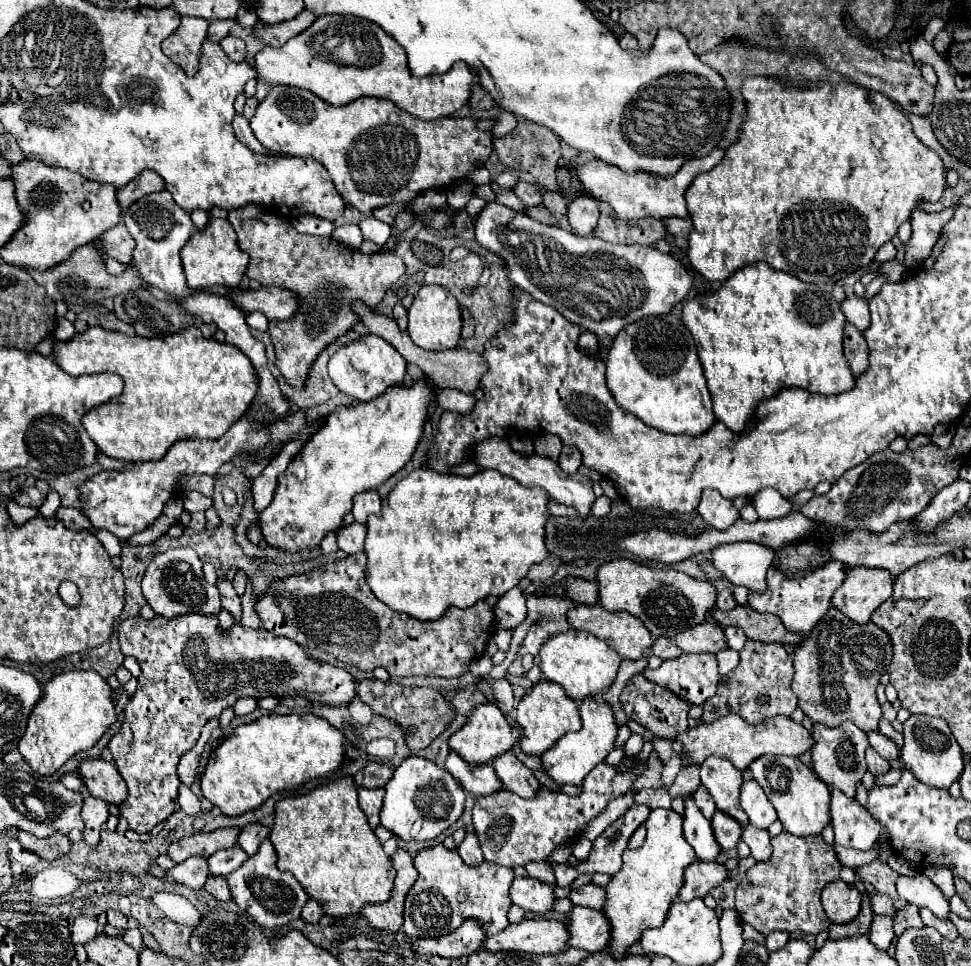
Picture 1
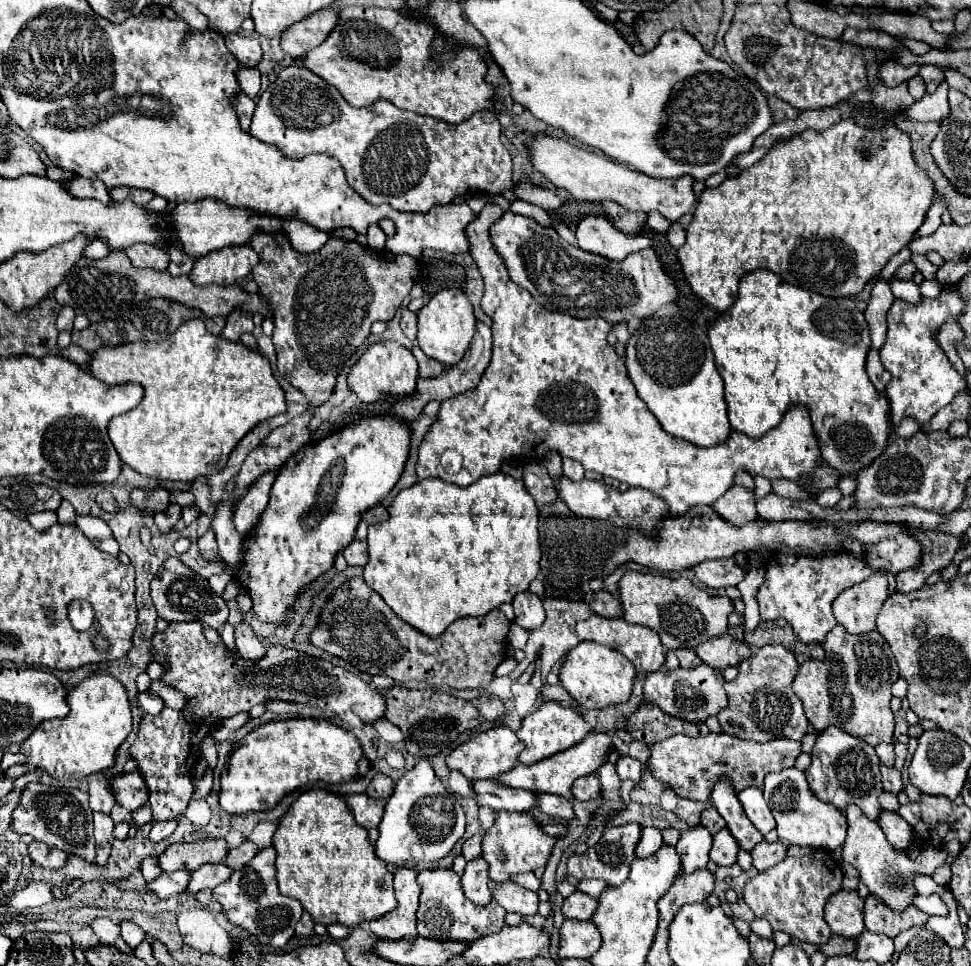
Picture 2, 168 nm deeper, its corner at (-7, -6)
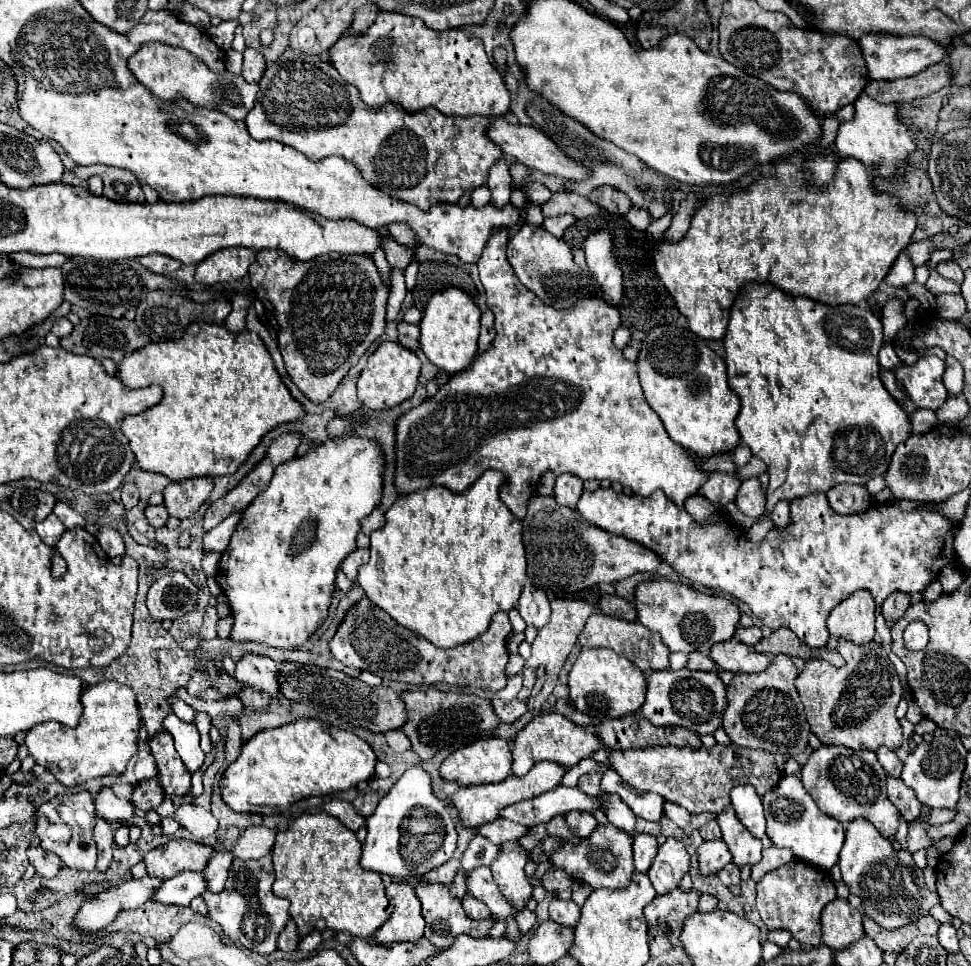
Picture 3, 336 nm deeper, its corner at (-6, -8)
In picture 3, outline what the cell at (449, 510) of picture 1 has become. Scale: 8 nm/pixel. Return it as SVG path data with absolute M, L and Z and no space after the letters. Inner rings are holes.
M484 472L468 490L464 490L462 494L454 494L448 488L442 486L430 486L422 492L412 492L412 494L404 494L400 496L390 510L386 512L386 526L380 530L374 530L370 534L370 562L366 566L360 568L358 572L358 582L364 588L366 596L370 598L372 604L384 608L398 624L410 628L416 634L422 634L428 642L432 642L438 648L454 648L458 644L464 644L468 640L474 640L476 636L480 636L482 632L486 632L492 614L496 614L498 610L512 610L518 604L520 592L524 588L524 580L528 578L526 574L526 548L522 544L522 520L518 520L512 510L502 502L500 498L500 488L506 484L506 476L502 476L502 472Z

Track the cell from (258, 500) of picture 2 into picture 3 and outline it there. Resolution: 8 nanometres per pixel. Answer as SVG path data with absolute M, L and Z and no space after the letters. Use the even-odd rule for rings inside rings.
M238 510L238 512L230 514L230 516L228 516L224 522L220 522L214 530L210 530L210 532L204 534L204 552L210 552L210 550L214 550L214 552L224 552L224 548L226 548L228 542L230 542L230 536L232 536L236 524L238 524L240 518L242 518L242 512L244 512L244 510Z

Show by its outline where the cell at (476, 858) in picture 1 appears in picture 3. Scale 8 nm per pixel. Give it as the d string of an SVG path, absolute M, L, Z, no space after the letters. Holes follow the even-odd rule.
M464 894L464 898L462 898L462 908L466 910L466 914L470 916L470 918L474 918L474 920L478 920L478 918L488 918L490 916L490 910L486 908L486 904L482 904L482 900L478 900L478 898L474 898L472 894Z

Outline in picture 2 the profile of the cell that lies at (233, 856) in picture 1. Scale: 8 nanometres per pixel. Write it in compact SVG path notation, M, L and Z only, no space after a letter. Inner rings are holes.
M223 862L221 864L207 864L207 866L201 866L199 870L191 872L191 882L187 884L187 890L189 894L197 894L199 890L213 890L215 886L219 886L221 882L225 882L229 876L231 876L231 868L227 868Z

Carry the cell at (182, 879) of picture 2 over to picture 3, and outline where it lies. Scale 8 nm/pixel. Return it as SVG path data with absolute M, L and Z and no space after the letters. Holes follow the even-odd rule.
M144 876L140 880L128 880L116 888L110 888L102 894L96 894L94 900L84 902L80 912L76 914L76 926L84 932L100 932L104 930L118 912L132 910L148 902L154 892L162 886L162 878Z

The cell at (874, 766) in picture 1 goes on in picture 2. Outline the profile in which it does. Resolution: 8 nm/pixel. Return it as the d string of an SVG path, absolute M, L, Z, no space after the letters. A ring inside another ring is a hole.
M881 764L881 774L883 774L883 788L885 788L887 792L899 794L899 792L905 790L905 784L903 784L903 780L901 780L901 772L899 772L899 770Z

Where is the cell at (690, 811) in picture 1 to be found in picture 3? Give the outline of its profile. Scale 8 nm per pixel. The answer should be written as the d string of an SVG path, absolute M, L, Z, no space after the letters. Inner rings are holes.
M668 838L658 848L658 854L648 870L648 876L650 876L656 892L666 894L680 884L680 880L688 872L688 868L690 868L690 856L688 856L684 844L674 838Z

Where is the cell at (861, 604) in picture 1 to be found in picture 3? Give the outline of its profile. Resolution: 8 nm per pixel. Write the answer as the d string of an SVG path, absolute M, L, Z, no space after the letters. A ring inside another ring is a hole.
M856 590L852 596L848 596L830 612L828 630L832 636L852 640L854 644L870 642L874 638L874 610L876 610L876 602L870 596L870 590Z

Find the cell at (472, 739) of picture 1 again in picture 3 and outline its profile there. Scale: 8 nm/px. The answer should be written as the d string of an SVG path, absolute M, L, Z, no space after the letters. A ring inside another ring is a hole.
M480 738L454 754L450 754L440 774L444 780L454 780L460 786L502 782L510 776L512 752L504 738Z

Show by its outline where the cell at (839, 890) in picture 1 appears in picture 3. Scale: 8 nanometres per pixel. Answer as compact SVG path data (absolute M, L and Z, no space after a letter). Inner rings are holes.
M836 898L822 910L822 940L832 950L842 950L862 936L862 914L848 900Z

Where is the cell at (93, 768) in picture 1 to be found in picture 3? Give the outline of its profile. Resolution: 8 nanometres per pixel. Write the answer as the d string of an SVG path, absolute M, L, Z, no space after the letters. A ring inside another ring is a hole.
M148 778L148 780L138 782L132 796L130 796L130 802L134 808L138 808L142 812L158 808L162 804L162 788L156 782L156 778Z

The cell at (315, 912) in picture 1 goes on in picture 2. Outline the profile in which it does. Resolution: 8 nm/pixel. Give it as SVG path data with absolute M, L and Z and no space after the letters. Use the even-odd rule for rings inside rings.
M305 912L303 916L301 916L301 920L297 922L297 926L295 926L295 938L299 938L299 936L311 936L313 934L313 920L311 920L311 916Z

